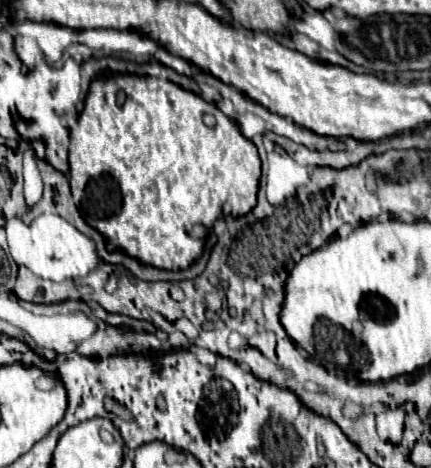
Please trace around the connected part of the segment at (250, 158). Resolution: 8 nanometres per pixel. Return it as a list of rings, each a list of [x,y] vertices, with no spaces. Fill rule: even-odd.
[[[106,71],[92,81],[84,111],[70,133],[70,187],[82,217],[106,235],[110,251],[122,249],[158,269],[186,269],[204,251],[204,241],[194,239],[188,231],[196,225],[210,231],[218,217],[246,215],[256,205],[258,183],[256,145],[214,103],[162,77]],[[208,113],[216,117],[212,127],[204,123]]]

